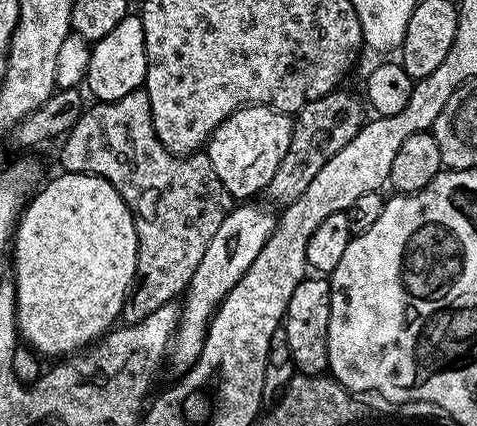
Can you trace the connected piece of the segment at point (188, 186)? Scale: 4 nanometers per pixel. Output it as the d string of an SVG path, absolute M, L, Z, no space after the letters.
M145 89L133 90L128 96L124 96L115 102L95 101L93 105L87 105L83 109L80 120L76 120L76 124L67 132L66 137L61 139L61 169L68 174L94 174L98 178L108 180L108 184L112 184L112 188L116 188L116 192L120 192L120 196L126 202L126 207L134 216L134 227L136 228L136 236L138 237L138 263L136 264L136 273L134 273L134 285L128 297L124 300L120 315L121 321L125 325L131 326L132 324L140 324L140 320L152 316L152 312L156 312L156 308L175 301L185 291L186 285L190 283L192 276L196 272L196 268L200 264L200 259L204 257L204 251L207 250L208 244L212 241L212 236L216 236L216 228L220 228L220 224L224 224L224 216L230 213L232 199L229 192L224 188L220 176L216 176L216 168L212 168L210 157L206 153L195 152L185 156L179 156L173 154L168 148L164 148L164 144L160 144L160 140L154 131L154 121L152 120L152 112L150 111Z

